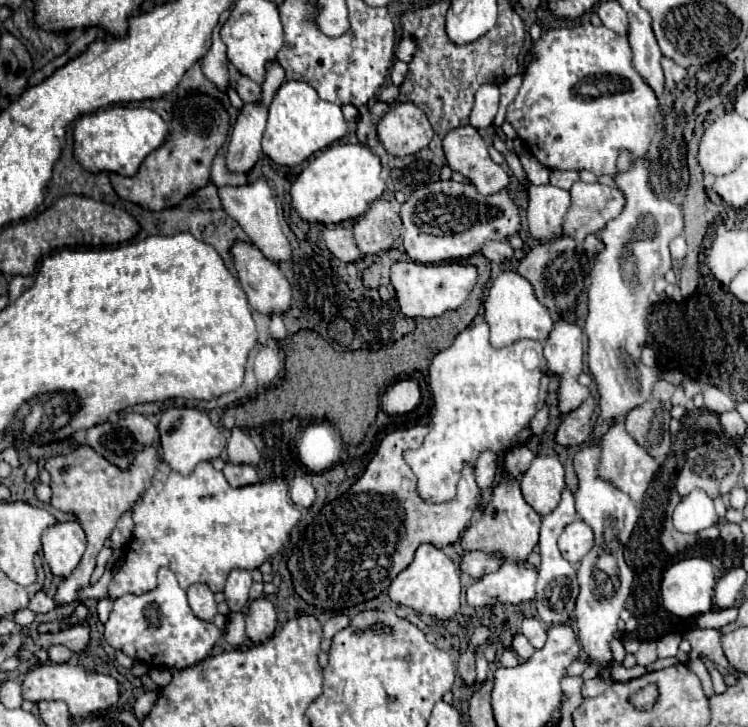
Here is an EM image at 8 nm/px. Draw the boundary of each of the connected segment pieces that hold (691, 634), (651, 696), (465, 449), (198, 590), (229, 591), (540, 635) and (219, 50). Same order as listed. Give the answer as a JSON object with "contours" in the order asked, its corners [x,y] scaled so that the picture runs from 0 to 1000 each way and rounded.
{"contours":[[[[926,865],[912,873],[925,887],[928,901],[944,901],[963,917],[976,917],[965,890],[963,890],[963,871],[957,865]]],[[[866,939],[864,945],[858,945],[858,948],[853,948],[850,953],[845,953],[840,964],[842,964],[853,978],[866,978],[866,975],[872,975],[874,967],[880,964],[880,945],[877,945],[874,939]]],[[[644,442],[642,447],[623,450],[618,458],[610,461],[607,472],[599,480],[580,488],[572,516],[572,527],[578,532],[580,546],[578,587],[561,618],[540,623],[543,637],[559,656],[559,675],[567,686],[578,692],[604,686],[610,681],[610,664],[615,659],[618,637],[634,640],[639,623],[647,618],[671,620],[674,612],[679,612],[690,601],[690,596],[695,596],[709,582],[709,576],[717,571],[717,552],[727,510],[730,494],[725,488],[722,469],[695,466],[671,480],[663,480],[655,475],[655,450],[650,442]]],[[[257,805],[251,813],[251,829],[259,840],[259,846],[270,854],[286,854],[289,849],[289,827],[286,827],[286,816],[275,807],[275,805]]],[[[310,785],[305,791],[305,799],[302,799],[302,807],[299,807],[299,818],[302,818],[302,829],[305,829],[305,838],[310,843],[316,840],[324,840],[324,835],[332,829],[332,810],[337,805],[337,794],[334,794],[334,785]]],[[[703,849],[698,854],[698,873],[717,890],[725,893],[730,887],[730,862],[725,854],[714,851],[714,849]]],[[[289,40],[283,45],[283,65],[270,81],[270,98],[273,103],[291,117],[294,122],[305,120],[305,78],[302,78],[302,62],[294,54],[294,43]]]]}

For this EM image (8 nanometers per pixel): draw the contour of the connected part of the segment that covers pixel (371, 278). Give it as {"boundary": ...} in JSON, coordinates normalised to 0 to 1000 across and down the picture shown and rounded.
{"boundary":[[[519,351],[505,354],[487,376],[484,376],[484,389],[487,395],[508,395],[508,392],[519,392],[519,373],[521,373],[524,356]]]}

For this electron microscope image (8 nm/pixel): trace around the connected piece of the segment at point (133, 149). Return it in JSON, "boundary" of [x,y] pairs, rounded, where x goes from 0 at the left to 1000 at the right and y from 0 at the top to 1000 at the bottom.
{"boundary":[[[144,147],[131,155],[110,158],[99,169],[99,219],[118,238],[158,238],[166,243],[179,243],[193,216],[214,202],[222,186],[222,169],[201,150]]]}

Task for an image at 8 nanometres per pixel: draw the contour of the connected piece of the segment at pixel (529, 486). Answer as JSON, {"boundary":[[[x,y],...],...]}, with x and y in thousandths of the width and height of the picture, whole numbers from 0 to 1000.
{"boundary":[[[725,626],[711,631],[695,662],[703,692],[722,708],[733,708],[743,700],[754,667],[754,640],[746,634],[746,629]]]}

